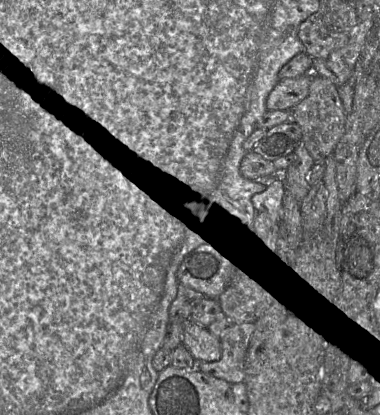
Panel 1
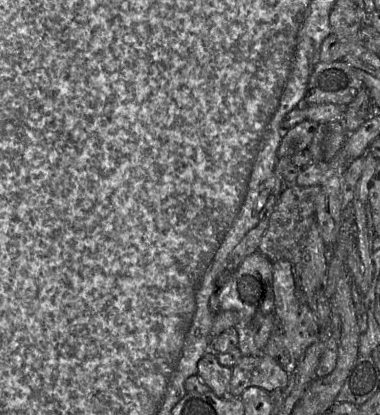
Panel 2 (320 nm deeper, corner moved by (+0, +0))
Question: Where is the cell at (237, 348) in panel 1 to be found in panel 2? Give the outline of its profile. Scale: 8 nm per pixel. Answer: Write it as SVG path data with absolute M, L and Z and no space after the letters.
M264 352L253 356L243 356L232 367L228 395L241 397L249 387L260 387L269 393L274 393L286 388L289 378L289 370Z

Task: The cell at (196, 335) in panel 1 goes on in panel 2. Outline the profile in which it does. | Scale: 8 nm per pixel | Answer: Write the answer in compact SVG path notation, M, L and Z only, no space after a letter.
M212 349L200 359L198 375L217 396L229 396L228 388L232 379L232 367L220 364L217 353Z

